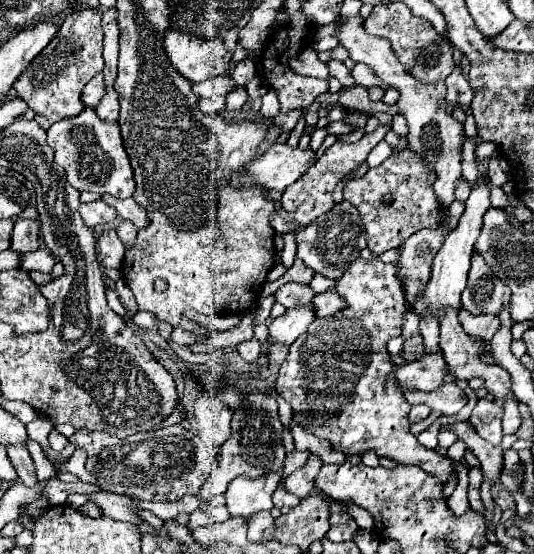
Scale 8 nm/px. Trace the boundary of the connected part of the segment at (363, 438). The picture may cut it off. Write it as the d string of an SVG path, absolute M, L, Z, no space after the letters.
M380 257L356 259L350 269L338 279L338 293L346 299L348 307L334 317L316 319L306 335L300 335L292 345L286 361L282 363L276 379L276 391L284 397L294 409L294 421L300 423L306 431L316 437L332 441L336 451L346 455L362 455L364 451L374 449L378 457L390 457L398 463L418 465L426 473L434 475L440 483L448 483L456 477L452 461L434 449L426 449L408 429L408 411L410 405L404 399L402 391L394 387L394 363L388 359L386 343L392 337L400 335L402 329L402 311L404 311L404 289L398 281L398 267L394 263L384 263Z

